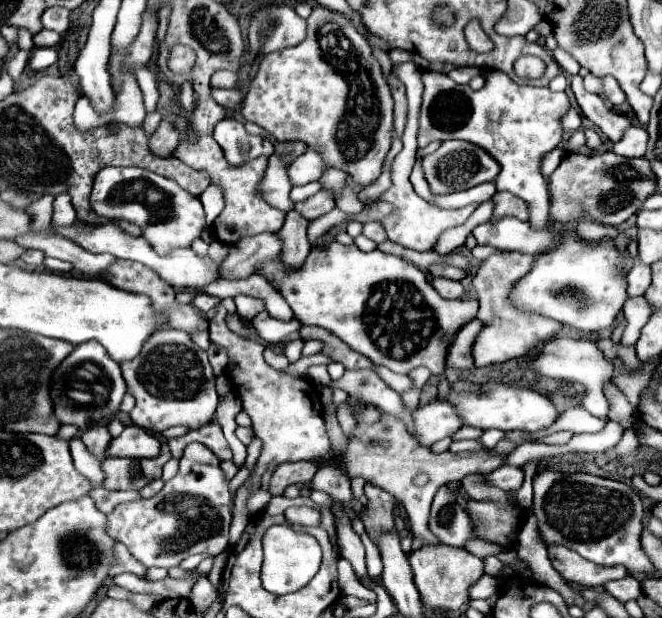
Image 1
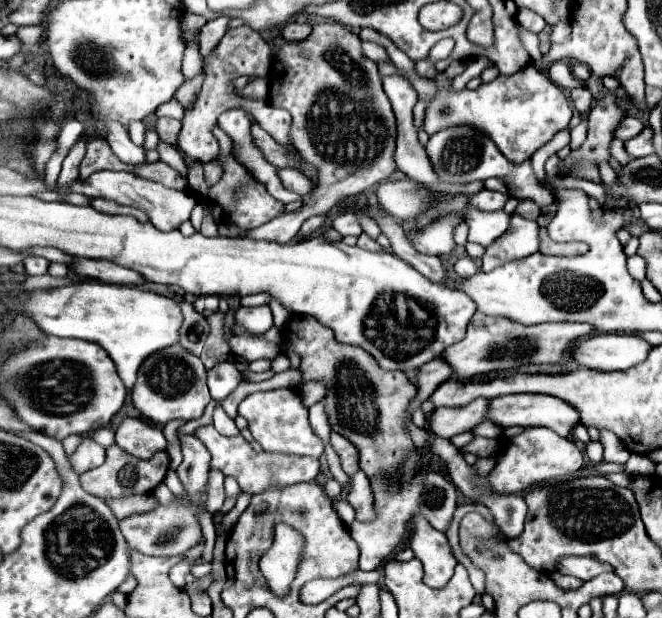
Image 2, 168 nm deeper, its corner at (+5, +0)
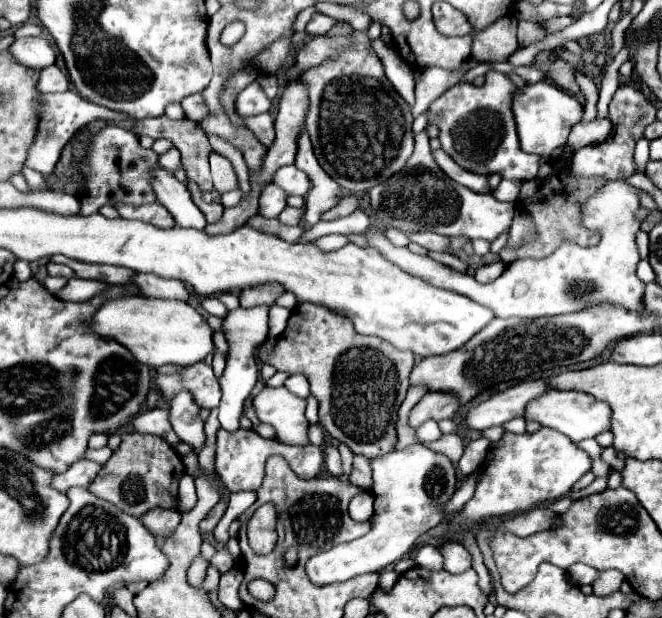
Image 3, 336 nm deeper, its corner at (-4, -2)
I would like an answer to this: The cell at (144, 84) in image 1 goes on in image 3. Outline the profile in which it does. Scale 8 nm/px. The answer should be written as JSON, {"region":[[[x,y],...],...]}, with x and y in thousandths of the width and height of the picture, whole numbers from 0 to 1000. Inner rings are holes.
{"region":[[[255,243],[252,249],[240,252],[240,265],[249,269],[258,282],[264,282],[270,272],[273,272],[273,262],[270,262],[270,246],[267,243]]]}

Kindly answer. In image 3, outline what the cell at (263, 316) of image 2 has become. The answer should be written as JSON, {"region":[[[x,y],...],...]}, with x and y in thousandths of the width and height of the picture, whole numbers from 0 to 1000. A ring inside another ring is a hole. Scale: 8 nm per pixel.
{"region":[[[361,495],[355,502],[346,502],[343,511],[337,515],[337,540],[346,553],[346,579],[343,579],[343,595],[337,608],[331,612],[331,621],[337,631],[337,644],[331,654],[331,683],[334,683],[334,693],[346,699],[361,693],[361,676],[367,670],[367,650],[373,647],[373,641],[379,638],[382,625],[391,615],[391,592],[384,576],[391,557],[403,550],[403,534],[406,534],[403,505],[406,505],[406,495],[382,495],[382,498]]]}

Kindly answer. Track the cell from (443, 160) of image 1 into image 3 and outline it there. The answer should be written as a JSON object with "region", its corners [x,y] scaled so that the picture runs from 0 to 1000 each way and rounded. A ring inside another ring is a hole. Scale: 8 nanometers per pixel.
{"region":[[[742,113],[733,123],[730,139],[696,133],[669,149],[651,165],[645,184],[648,201],[663,207],[663,227],[669,243],[702,275],[721,282],[760,282],[760,288],[805,291],[814,275],[814,252],[793,249],[784,239],[784,220],[778,214],[778,188],[772,181],[772,162],[781,139],[766,120]]]}

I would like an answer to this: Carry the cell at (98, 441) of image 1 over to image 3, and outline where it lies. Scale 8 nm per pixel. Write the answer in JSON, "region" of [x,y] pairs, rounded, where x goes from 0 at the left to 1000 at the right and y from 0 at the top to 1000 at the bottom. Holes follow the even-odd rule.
{"region":[[[116,744],[101,764],[95,767],[86,767],[80,777],[77,777],[77,786],[89,796],[101,796],[104,790],[110,786],[119,786],[119,790],[134,790],[134,783],[144,777],[144,770],[150,767],[153,754],[150,751],[140,751],[137,744]]]}

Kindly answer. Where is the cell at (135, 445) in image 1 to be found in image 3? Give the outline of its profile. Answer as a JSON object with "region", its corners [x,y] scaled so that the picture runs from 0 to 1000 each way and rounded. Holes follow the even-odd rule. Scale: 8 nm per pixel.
{"region":[[[231,660],[231,663],[222,663],[222,667],[210,670],[210,673],[204,673],[201,686],[204,686],[204,696],[207,699],[243,706],[258,722],[264,722],[270,715],[267,702],[261,699],[258,683],[255,683],[255,660]]]}

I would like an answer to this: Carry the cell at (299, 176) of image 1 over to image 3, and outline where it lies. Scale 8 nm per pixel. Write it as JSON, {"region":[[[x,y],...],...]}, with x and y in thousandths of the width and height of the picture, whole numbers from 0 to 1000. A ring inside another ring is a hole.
{"region":[[[427,269],[415,278],[412,294],[427,304],[437,317],[461,317],[470,304],[470,291],[464,288],[461,278],[455,278],[446,269]]]}

